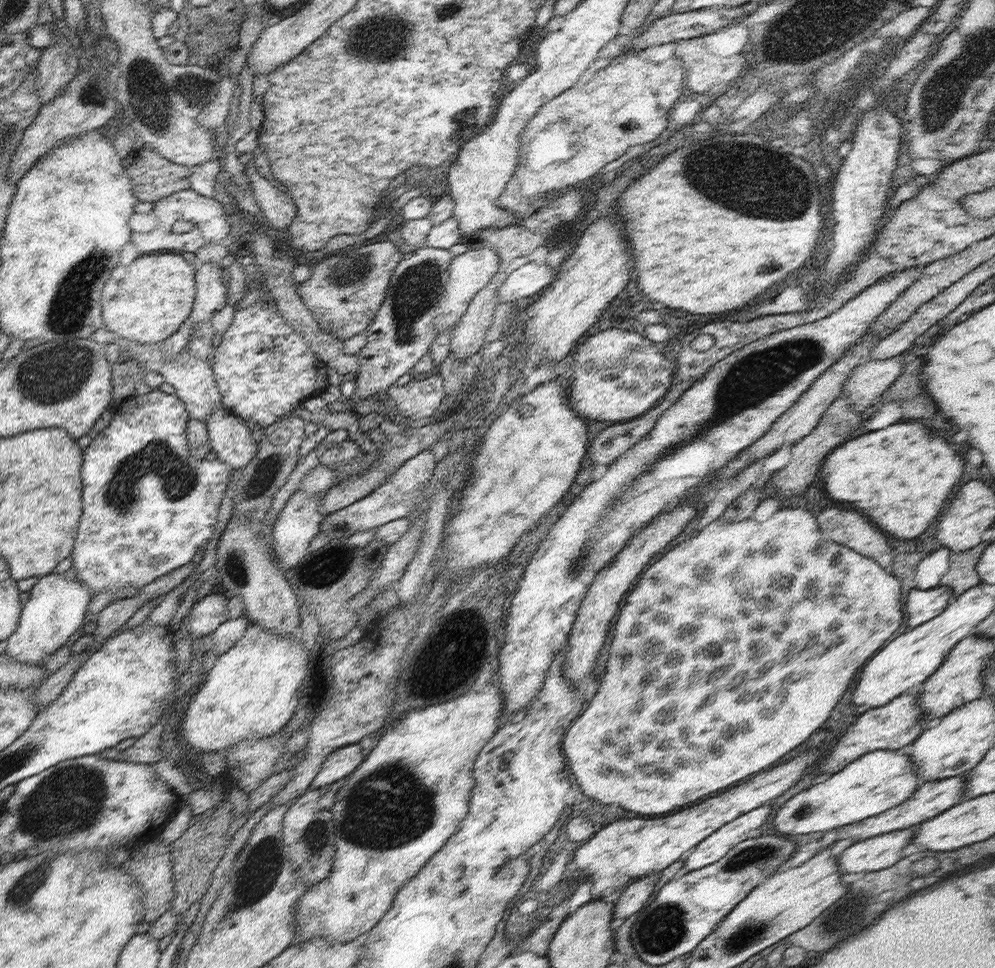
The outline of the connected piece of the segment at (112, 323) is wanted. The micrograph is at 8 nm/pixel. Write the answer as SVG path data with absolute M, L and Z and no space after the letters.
M175 252L142 256L130 266L118 266L101 296L104 327L119 340L136 341L141 346L172 337L192 312L197 289L195 271L190 262Z

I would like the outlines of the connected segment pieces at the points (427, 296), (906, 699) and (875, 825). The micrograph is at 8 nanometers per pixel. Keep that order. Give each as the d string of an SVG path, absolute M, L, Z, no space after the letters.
M422 246L404 253L395 271L392 273L386 298L375 314L372 323L366 329L366 346L359 353L360 368L357 370L356 392L345 404L354 409L360 399L388 389L403 374L426 354L438 335L432 331L439 309L444 287L449 279L449 266L452 254L446 248Z
M912 690L899 694L894 700L881 707L872 708L864 712L860 718L849 728L840 739L830 746L832 751L824 754L824 764L820 768L822 773L840 772L851 762L858 760L863 754L875 750L898 750L908 744L912 744L934 720L926 720L925 712L919 705L918 690Z
M964 774L960 776L952 776L948 780L933 780L925 781L920 784L922 788L918 788L918 792L914 792L912 798L906 800L906 804L900 804L900 808L892 808L884 814L878 814L878 816L871 816L868 820L862 820L862 822L856 822L856 824L848 824L846 827L840 827L837 830L835 842L838 840L844 840L849 838L858 838L858 840L864 840L866 836L872 838L872 836L878 836L878 834L886 834L886 832L892 832L892 830L902 830L902 828L910 828L914 824L920 824L924 820L930 820L934 816L938 816L942 810L948 810L952 806L956 806L958 800L964 798Z

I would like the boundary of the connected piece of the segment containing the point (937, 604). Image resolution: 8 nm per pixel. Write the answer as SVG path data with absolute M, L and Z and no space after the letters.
M944 584L928 590L920 590L918 587L911 589L906 602L907 624L910 624L910 628L916 628L936 618L954 597L953 590Z

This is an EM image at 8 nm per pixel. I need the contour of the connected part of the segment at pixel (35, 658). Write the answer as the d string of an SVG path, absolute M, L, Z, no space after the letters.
M64 572L39 577L30 593L28 602L22 606L18 628L6 640L5 653L18 662L42 664L47 656L54 654L78 628L83 626L93 596L89 593L88 587L77 578L66 580Z

